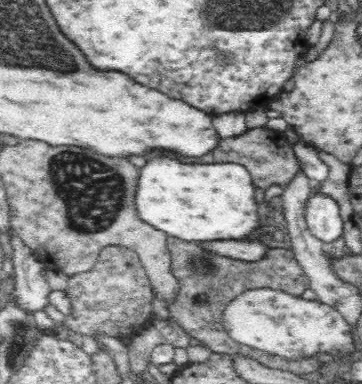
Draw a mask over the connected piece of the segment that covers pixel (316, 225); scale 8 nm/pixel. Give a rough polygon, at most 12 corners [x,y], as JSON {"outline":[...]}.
{"outline":[[314,193],[304,221],[328,246],[343,233],[338,203]]}

